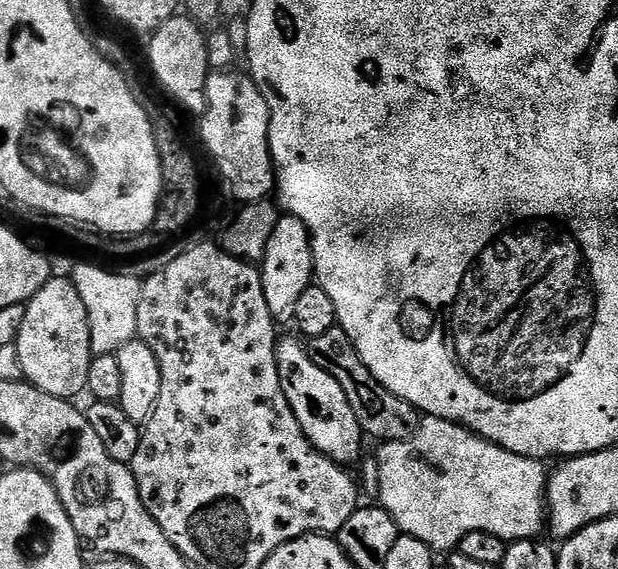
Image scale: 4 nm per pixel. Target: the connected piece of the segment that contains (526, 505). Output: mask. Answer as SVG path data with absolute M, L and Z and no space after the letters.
M426 416L412 435L407 439L392 439L384 442L379 451L379 499L378 506L383 507L393 517L400 532L409 537L417 537L417 541L425 541L436 553L451 553L458 548L459 542L469 533L493 533L493 537L501 537L504 541L517 539L538 539L545 531L545 508L547 505L547 480L549 471L540 460L521 457L517 453L509 453L509 449L499 447L495 443L483 439L473 431L468 431L459 423L451 423L448 419Z

